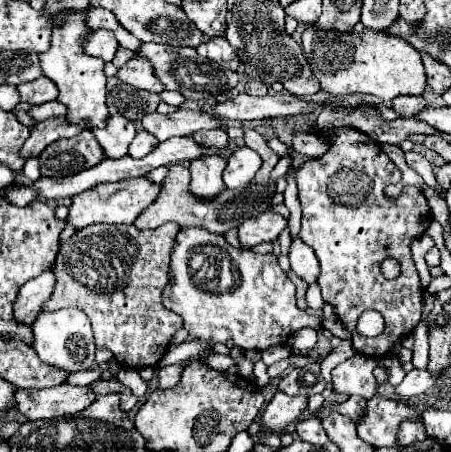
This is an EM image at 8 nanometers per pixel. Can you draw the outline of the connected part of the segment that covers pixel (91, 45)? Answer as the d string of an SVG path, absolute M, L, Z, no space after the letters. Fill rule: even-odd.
M93 30L85 36L83 50L91 56L99 56L105 62L109 62L109 60L113 60L113 54L117 50L115 34L109 32L109 30Z

